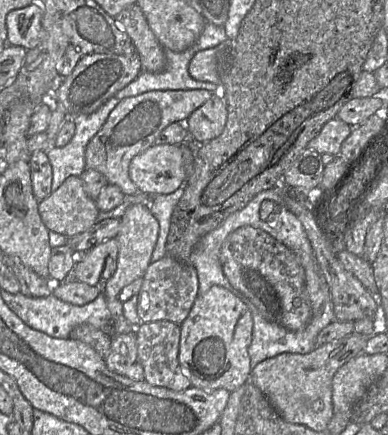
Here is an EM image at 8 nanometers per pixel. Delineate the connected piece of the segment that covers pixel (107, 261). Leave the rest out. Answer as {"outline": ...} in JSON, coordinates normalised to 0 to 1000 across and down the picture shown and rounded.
{"outline":[[[299,547],[242,566],[198,589],[186,639],[235,657],[265,660],[299,618],[304,584],[307,561]]]}

